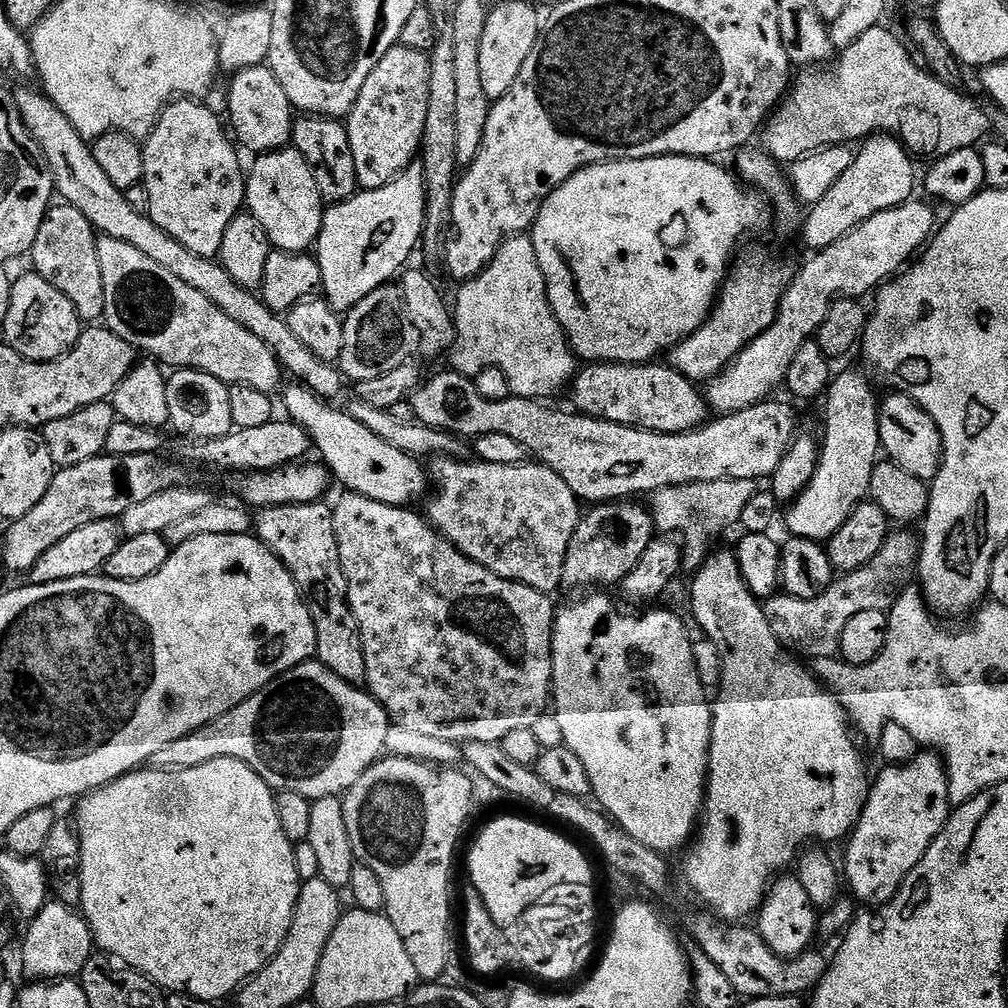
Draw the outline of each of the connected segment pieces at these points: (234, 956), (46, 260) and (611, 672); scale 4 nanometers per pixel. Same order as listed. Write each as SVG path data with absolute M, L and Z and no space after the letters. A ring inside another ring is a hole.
M214 758L214 762L202 762L202 766L177 768L175 770L165 770L155 766L148 766L143 770L129 772L127 776L119 776L112 784L106 784L103 788L97 788L96 791L90 792L87 796L83 797L83 799L79 801L80 813L76 816L77 825L75 824L80 838L80 873L82 874L82 898L80 899L79 907L82 909L84 920L90 926L95 947L99 949L105 957L119 962L123 967L131 968L134 972L141 972L147 980L152 980L157 986L163 988L165 993L192 996L195 1000L207 1000L209 1002L224 1000L227 996L235 997L240 989L243 988L252 977L257 976L264 966L269 964L278 954L278 950L282 946L282 942L286 938L286 934L292 925L294 910L298 902L298 894L300 893L302 881L298 874L298 866L296 865L296 849L292 840L286 838L286 830L282 830L282 822L278 822L276 797L277 793L273 792L271 786L268 785L253 768L246 766L246 762L238 762L238 758Z
M60 202L49 207L30 253L34 271L46 278L46 282L50 282L54 290L62 290L62 294L70 298L74 310L84 322L99 321L106 306L102 266L98 266L97 239L98 233L86 214L82 214L82 210L74 210L74 206Z
M584 594L577 604L564 604L555 609L554 623L552 625L552 690L550 700L553 705L560 707L560 713L556 716L556 724L560 727L560 736L563 747L574 750L574 754L578 754L578 758L582 761L582 766L586 766L586 774L590 774L590 786L592 787L592 796L595 803L607 815L611 816L621 828L626 830L626 834L630 834L634 838L638 838L638 842L642 842L642 846L650 846L650 850L661 854L669 854L668 852L679 853L693 839L694 829L697 827L698 821L701 819L704 811L704 798L708 790L708 751L712 745L712 704L710 696L704 693L704 684L700 681L700 672L696 669L696 656L692 653L692 640L688 637L688 632L684 629L684 624L675 616L675 611L662 610L666 612L652 612L656 610L644 610L641 616L631 616L628 612L620 612L620 608L614 601L608 597L608 594Z

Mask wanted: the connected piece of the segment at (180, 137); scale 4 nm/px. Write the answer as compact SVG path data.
M177 98L164 109L154 130L142 144L144 149L143 186L146 194L150 194L150 210L147 216L167 236L182 242L186 250L194 250L194 254L209 258L219 257L226 226L234 222L234 218L240 215L246 204L246 172L245 169L240 169L239 154L241 153L233 137L226 131L225 121L221 120L199 99Z

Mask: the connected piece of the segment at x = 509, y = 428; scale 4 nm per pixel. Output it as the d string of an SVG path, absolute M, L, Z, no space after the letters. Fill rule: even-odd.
M447 370L448 372L440 372L437 376L432 376L423 381L420 387L412 393L410 399L414 408L414 414L417 421L424 424L426 427L436 428L439 432L452 433L457 438L475 438L478 436L485 436L486 434L506 434L506 438L514 438L514 442L518 442L523 446L525 453L533 461L544 464L550 470L554 470L554 474L558 474L562 478L562 482L566 482L566 486L570 486L570 490L574 490L577 500L587 502L589 505L599 506L609 502L624 502L629 498L640 498L640 495L651 494L659 492L662 488L678 488L682 484L701 484L702 482L718 482L719 480L737 480L738 478L746 478L747 480L754 480L757 482L763 481L762 478L770 478L774 474L774 470L778 470L778 462L782 462L782 458L786 454L786 450L792 444L794 437L797 435L798 427L796 428L796 416L784 404L779 404L776 398L769 398L738 412L730 412L727 414L717 415L711 419L703 428L695 428L693 432L679 432L678 434L666 434L665 432L646 432L642 428L627 428L621 424L614 422L606 422L605 420L597 420L594 416L581 416L575 411L567 410L568 412L559 412L556 408L547 408L547 403L539 400L527 400L521 396L508 396L502 402L494 402L482 398L482 394L478 394L476 389L475 379L461 376L455 370Z

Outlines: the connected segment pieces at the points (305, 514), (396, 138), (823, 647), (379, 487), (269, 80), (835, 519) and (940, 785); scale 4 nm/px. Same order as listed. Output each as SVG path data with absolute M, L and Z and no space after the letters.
M316 501L308 504L291 504L290 506L261 509L254 520L254 535L276 555L282 562L282 566L286 566L286 570L290 570L305 604L308 605L308 612L312 616L316 631L315 659L330 670L334 670L338 678L360 686L366 681L366 654L362 650L358 622L354 618L352 607L348 605L346 574L342 570L342 558L338 558L338 538L334 538L332 508L326 505L327 503L323 501Z
M397 46L389 50L382 62L370 70L370 78L362 86L362 94L354 102L346 117L350 134L350 151L354 154L354 167L358 169L361 189L381 188L400 175L417 159L426 130L426 102L430 98L430 56L416 48Z
M910 530L889 531L886 542L866 566L833 579L832 584L818 598L803 600L777 594L770 600L763 601L766 622L770 622L770 630L774 630L774 638L787 648L789 652L809 661L835 657L840 650L842 630L846 630L846 622L854 618L854 614L862 614L866 610L889 612L894 602L900 597L903 589L909 587L908 575L917 571L920 560L922 540Z
M293 383L293 388L285 387L284 404L282 400L282 408L286 411L287 419L293 420L298 426L302 426L308 431L308 437L312 440L312 447L318 453L319 459L327 466L331 479L336 480L340 484L345 484L345 489L362 494L371 500L377 500L383 504L394 504L397 506L412 506L415 505L415 500L422 496L422 492L426 488L426 476L420 469L421 461L414 456L408 456L402 450L398 450L395 446L390 446L390 443L384 442L382 438L366 428L360 421L356 421L350 416L347 411L334 408L329 401L320 399L310 389L303 386L301 383Z
M267 66L243 68L241 72L235 73L231 80L232 85L228 88L227 119L239 147L249 148L252 154L278 152L289 147L292 143L294 109L290 98L286 98L286 90L282 90L271 68Z
M844 372L833 379L827 393L826 401L828 405L824 408L824 440L822 436L822 447L820 448L820 461L814 470L814 478L808 483L808 488L803 494L798 497L795 502L787 505L786 514L788 512L788 528L792 536L804 538L806 540L815 540L817 542L827 542L831 540L834 534L838 534L838 530L842 530L842 522L846 522L846 518L850 518L852 511L858 507L859 504L865 503L866 497L869 495L868 487L870 486L870 478L872 468L878 463L878 449L880 448L880 435L878 434L878 422L876 421L878 415L878 396L872 393L872 388L868 385L868 380L860 372Z
M921 751L909 764L888 766L883 770L885 772L877 780L875 777L871 781L868 801L864 803L860 821L846 840L848 849L844 852L844 864L842 860L842 876L846 881L847 891L849 888L857 901L860 899L862 903L868 904L864 906L883 906L896 895L900 883L907 878L910 870L914 870L914 866L918 866L918 862L922 862L926 850L930 850L934 838L942 834L942 830L948 825L948 817L954 811L948 785L948 769L935 751Z

